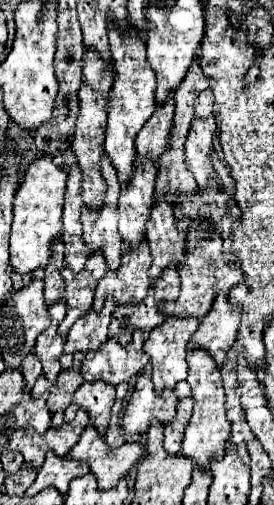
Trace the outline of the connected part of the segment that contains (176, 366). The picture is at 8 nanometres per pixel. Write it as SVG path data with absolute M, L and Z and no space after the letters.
M167 318L145 340L143 350L151 358L151 380L155 392L161 396L165 390L173 390L177 382L187 378L187 350L185 344L197 330L199 320Z

